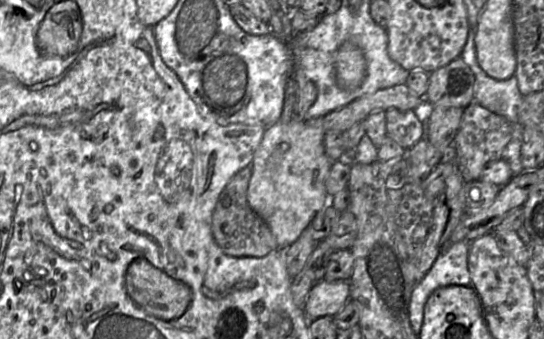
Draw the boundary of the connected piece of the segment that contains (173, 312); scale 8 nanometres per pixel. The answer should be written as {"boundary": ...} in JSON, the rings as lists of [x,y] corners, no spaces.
{"boundary":[[[139,257],[130,263],[125,273],[124,283],[127,295],[137,306],[165,321],[183,316],[193,300],[193,292],[185,282],[169,275],[144,257]]]}

